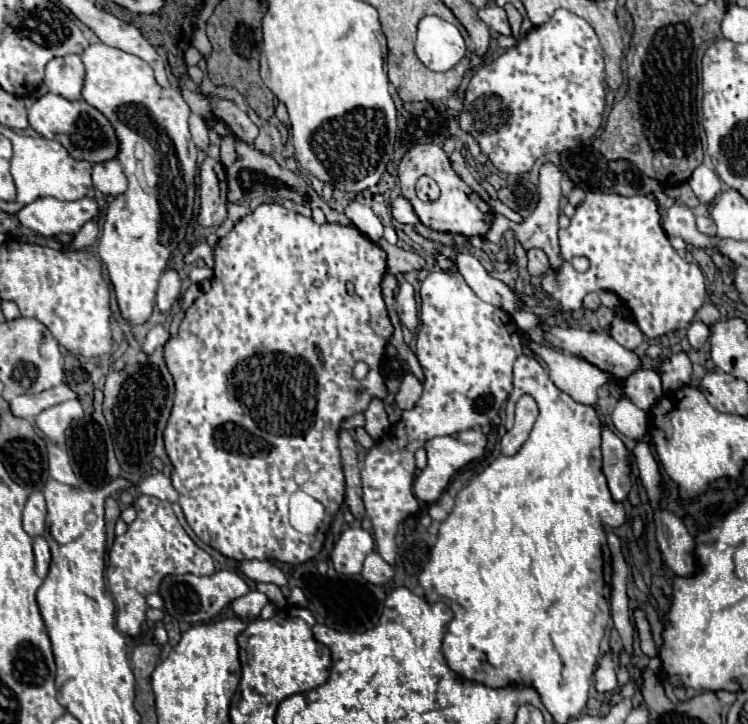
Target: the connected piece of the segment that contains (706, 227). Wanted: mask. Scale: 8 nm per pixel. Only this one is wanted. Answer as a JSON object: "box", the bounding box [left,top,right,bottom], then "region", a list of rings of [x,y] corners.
{"box":[697,216,717,236],"region":[[[697,216],[697,230],[703,232],[703,234],[707,234],[707,236],[715,236],[717,226],[715,226],[715,222],[713,222],[711,218],[707,218],[707,216]]]}

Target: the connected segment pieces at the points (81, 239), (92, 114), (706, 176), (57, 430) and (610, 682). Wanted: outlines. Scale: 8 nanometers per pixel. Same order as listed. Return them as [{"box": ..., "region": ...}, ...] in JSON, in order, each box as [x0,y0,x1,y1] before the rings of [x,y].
[{"box":[73,222,97,250],"region":[[[87,222],[81,226],[81,230],[75,234],[75,240],[73,240],[73,248],[81,250],[81,248],[87,248],[89,244],[93,244],[97,238],[97,224],[95,222]]]},{"box":[29,92,117,164],"region":[[[47,92],[29,108],[29,124],[43,138],[59,140],[75,160],[87,160],[97,164],[117,156],[117,136],[113,126],[99,110],[89,106],[83,98],[67,100],[59,94]]]},{"box":[689,164,721,204],"region":[[[701,164],[693,172],[693,176],[689,178],[689,184],[691,184],[691,188],[697,194],[701,204],[709,204],[717,196],[717,192],[721,190],[721,180],[719,180],[717,172],[707,168],[705,164]]]},{"box":[35,400,85,444],"region":[[[77,400],[61,402],[57,406],[51,406],[43,410],[35,418],[35,426],[55,444],[65,444],[65,430],[73,420],[81,420],[85,416],[81,404]]]},{"box":[593,650,617,694],"region":[[[611,650],[607,654],[603,654],[603,658],[599,660],[597,670],[593,674],[593,682],[595,682],[595,690],[601,692],[601,694],[617,690],[615,666],[613,666],[613,658],[611,658]]]}]

